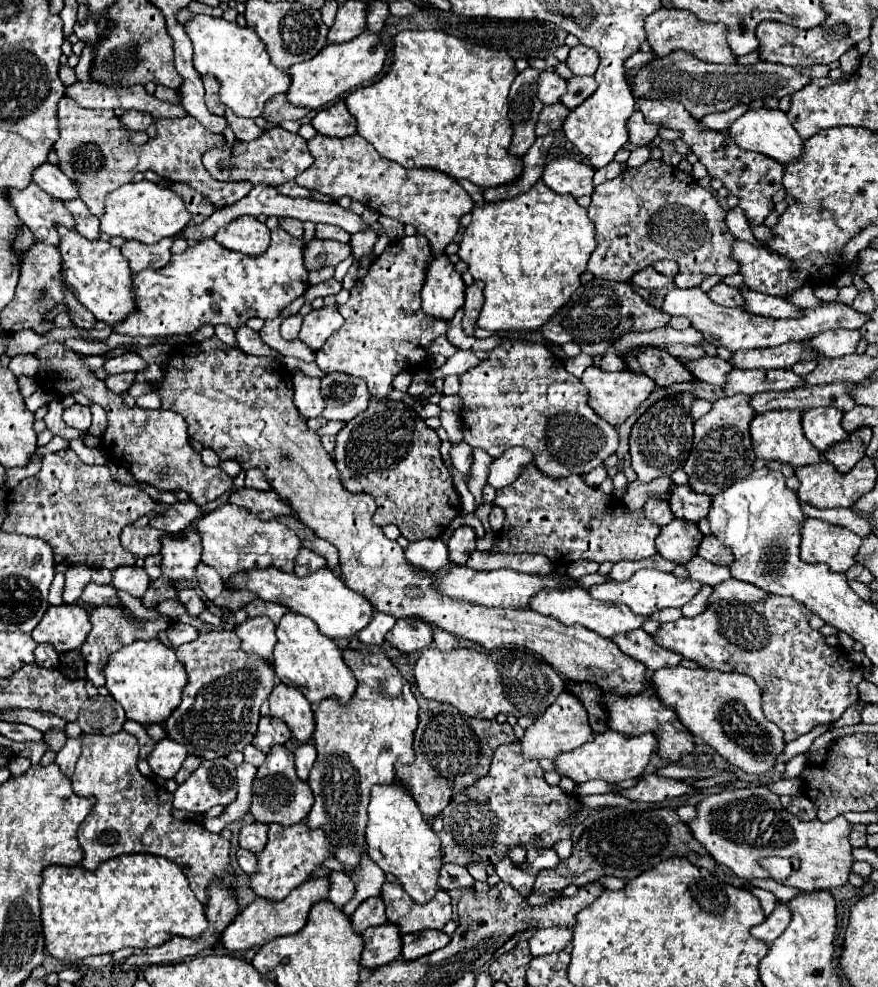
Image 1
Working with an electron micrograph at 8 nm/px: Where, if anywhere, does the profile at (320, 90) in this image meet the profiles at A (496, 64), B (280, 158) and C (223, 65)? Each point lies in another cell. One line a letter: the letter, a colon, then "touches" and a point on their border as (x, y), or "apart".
A: touches (360, 86)
B: apart
C: touches (290, 80)

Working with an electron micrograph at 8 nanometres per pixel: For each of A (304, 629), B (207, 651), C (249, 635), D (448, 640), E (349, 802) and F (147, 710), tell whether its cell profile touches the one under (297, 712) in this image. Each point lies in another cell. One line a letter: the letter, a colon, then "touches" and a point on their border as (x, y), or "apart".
A: touches (296, 688)
B: touches (272, 690)
C: apart
D: apart
E: touches (315, 725)
F: apart

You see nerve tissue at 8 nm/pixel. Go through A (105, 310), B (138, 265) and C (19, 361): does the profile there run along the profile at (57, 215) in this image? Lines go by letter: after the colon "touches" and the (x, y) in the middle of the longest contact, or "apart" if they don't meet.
A: touches (57, 231)
B: apart
C: apart

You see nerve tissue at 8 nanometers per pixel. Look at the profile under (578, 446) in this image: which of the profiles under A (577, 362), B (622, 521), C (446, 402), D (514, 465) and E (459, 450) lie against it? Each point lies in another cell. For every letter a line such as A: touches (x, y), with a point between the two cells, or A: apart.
A: touches (568, 371)
B: touches (549, 475)
C: touches (461, 402)
D: touches (517, 446)
E: touches (467, 443)

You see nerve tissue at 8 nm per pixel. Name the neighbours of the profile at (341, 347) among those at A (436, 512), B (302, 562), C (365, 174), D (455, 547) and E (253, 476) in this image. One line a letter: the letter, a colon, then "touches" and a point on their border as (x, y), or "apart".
A: touches (377, 399)
B: apart
C: touches (427, 240)
D: apart
E: apart

